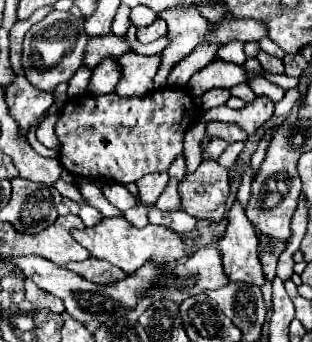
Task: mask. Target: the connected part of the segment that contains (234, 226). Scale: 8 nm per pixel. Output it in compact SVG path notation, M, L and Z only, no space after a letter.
M236 200L228 212L228 226L218 240L222 264L230 280L242 280L256 286L264 284L262 264L258 260L258 236L244 214L244 206Z

